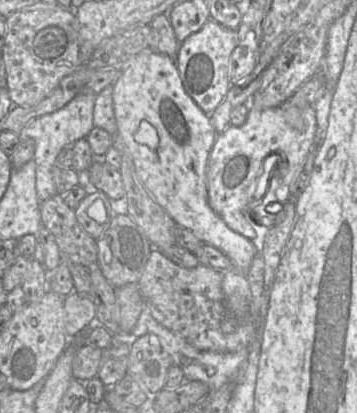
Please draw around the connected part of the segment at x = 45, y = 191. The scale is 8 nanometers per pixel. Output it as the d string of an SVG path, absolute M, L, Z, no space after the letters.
M79 93L63 108L30 120L18 134L19 137L30 137L34 141L33 160L36 164L36 192L40 202L57 195L54 167L59 152L65 147L72 147L78 140L86 138L93 129L95 98L94 93Z

